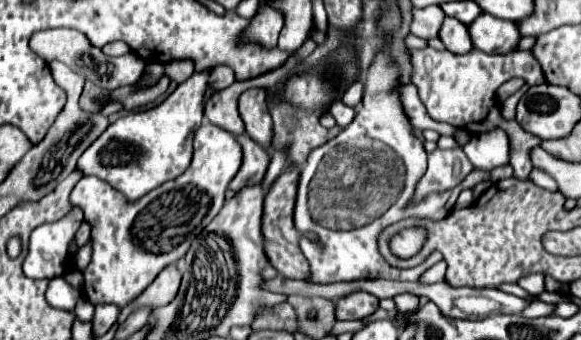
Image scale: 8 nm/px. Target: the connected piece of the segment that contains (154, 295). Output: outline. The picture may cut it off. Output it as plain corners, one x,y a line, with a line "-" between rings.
169,265
165,267
157,281
153,281
145,293
139,295
137,301
131,301
129,305
124,307
118,317
118,324
123,323
127,317
139,307
149,307
149,309
157,309
157,307
163,307
167,305
175,295
177,295
177,289
179,289
179,283
181,283
181,271
177,269
177,265

